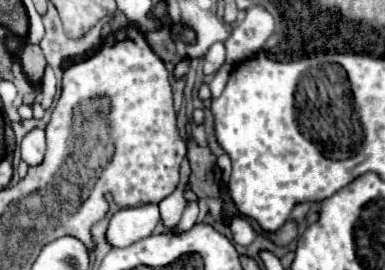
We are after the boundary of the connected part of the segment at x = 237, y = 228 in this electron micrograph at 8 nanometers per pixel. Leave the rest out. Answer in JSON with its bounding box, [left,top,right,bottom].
[231,215,255,245]

